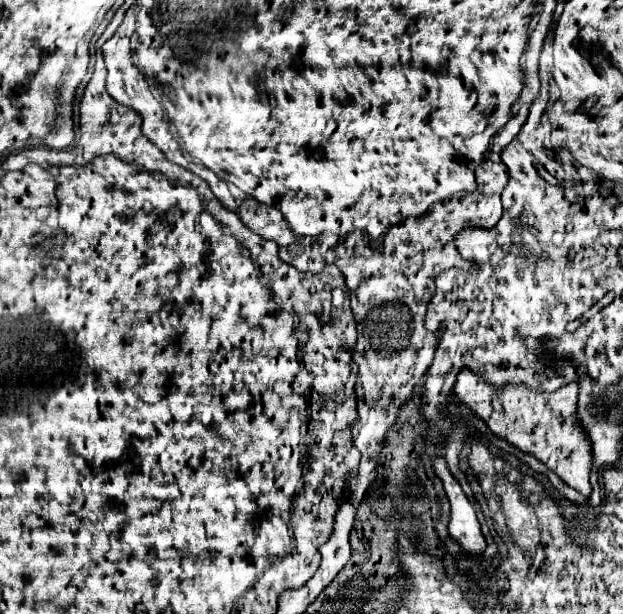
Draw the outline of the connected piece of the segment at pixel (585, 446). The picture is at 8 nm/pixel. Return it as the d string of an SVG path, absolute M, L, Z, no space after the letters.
M463 368L457 374L455 398L465 404L473 416L481 418L487 428L507 442L513 442L521 452L535 456L549 470L553 470L565 484L583 492L585 498L591 496L591 464L593 464L593 446L577 418L577 396L579 384L569 382L557 392L533 392L525 384L517 386L493 386L487 384L481 376Z

